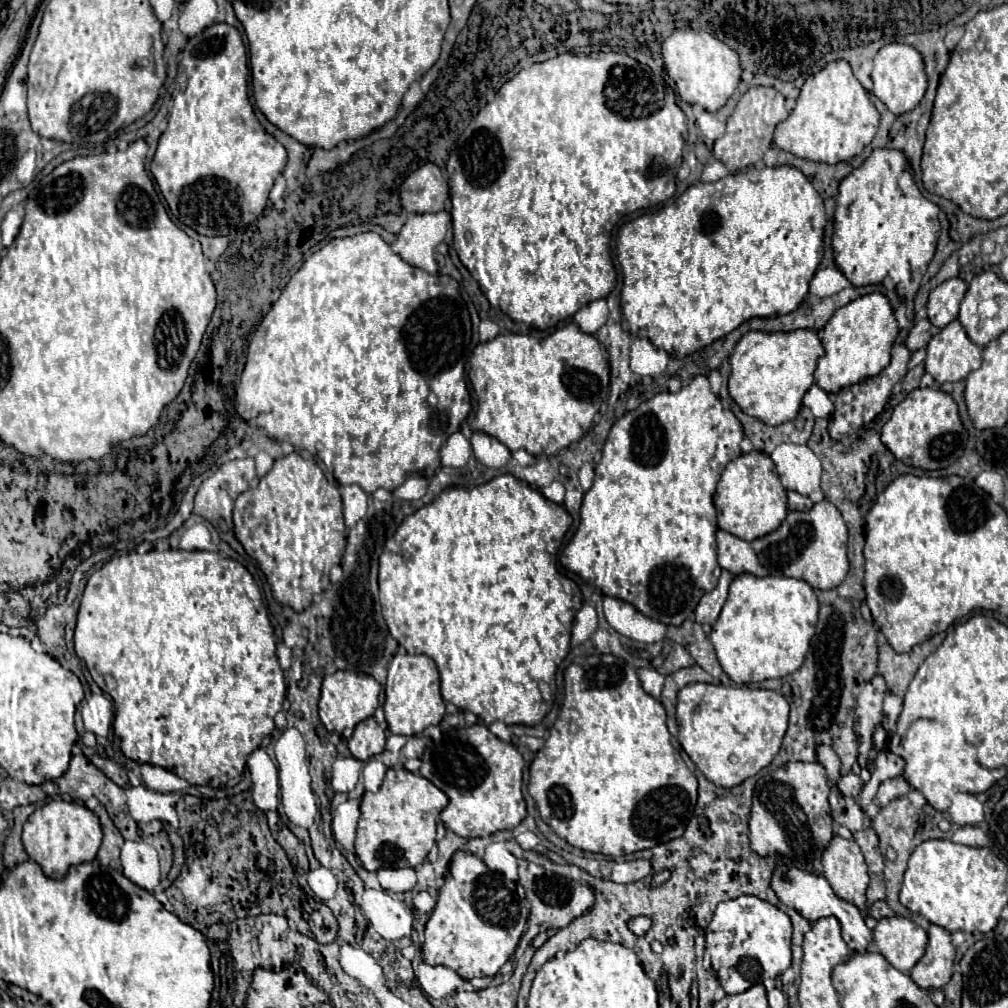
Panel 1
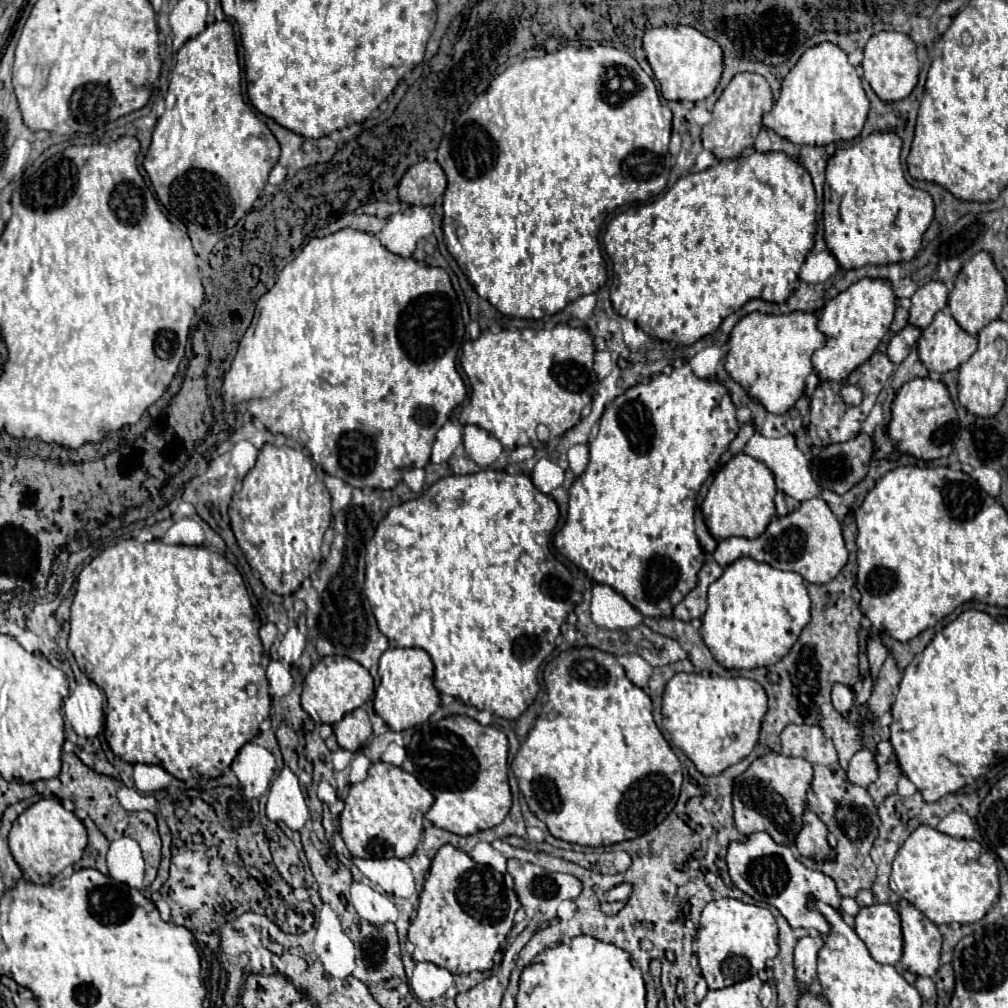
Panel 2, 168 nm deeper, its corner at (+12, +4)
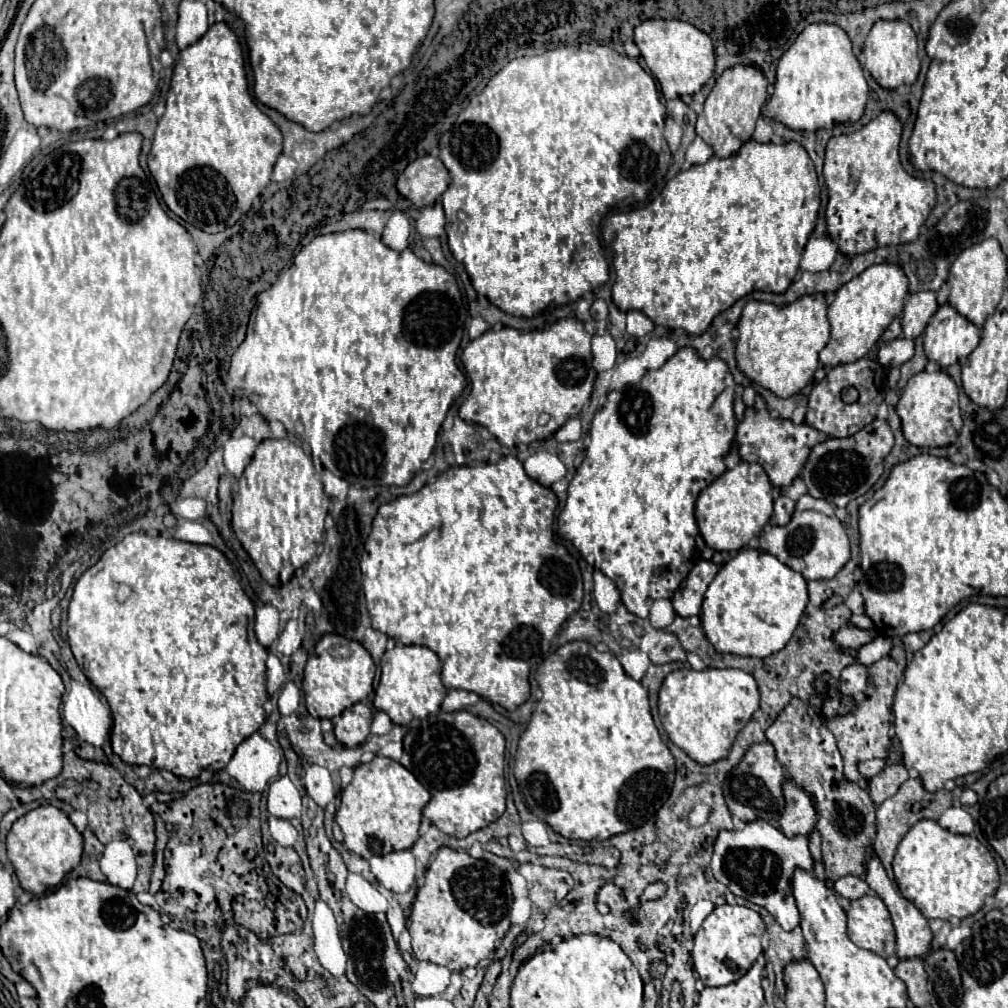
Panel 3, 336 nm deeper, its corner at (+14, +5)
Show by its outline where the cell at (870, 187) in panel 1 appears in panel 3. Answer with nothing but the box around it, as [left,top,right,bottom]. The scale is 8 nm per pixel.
[823,111,935,257]

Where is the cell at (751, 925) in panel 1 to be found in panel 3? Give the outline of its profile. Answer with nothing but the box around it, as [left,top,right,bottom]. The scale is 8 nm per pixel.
[691,903,767,987]

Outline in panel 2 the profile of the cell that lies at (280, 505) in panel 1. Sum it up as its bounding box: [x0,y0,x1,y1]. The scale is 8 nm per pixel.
[229,444,331,594]

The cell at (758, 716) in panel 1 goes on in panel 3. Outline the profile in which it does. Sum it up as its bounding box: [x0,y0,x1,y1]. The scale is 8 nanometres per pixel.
[659,669,759,765]

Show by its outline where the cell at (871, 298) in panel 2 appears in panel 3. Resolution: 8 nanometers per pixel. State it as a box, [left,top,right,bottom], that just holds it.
[819,265,907,367]

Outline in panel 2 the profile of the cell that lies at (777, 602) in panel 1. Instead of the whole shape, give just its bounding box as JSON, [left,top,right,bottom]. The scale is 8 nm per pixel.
[701,558,811,670]

